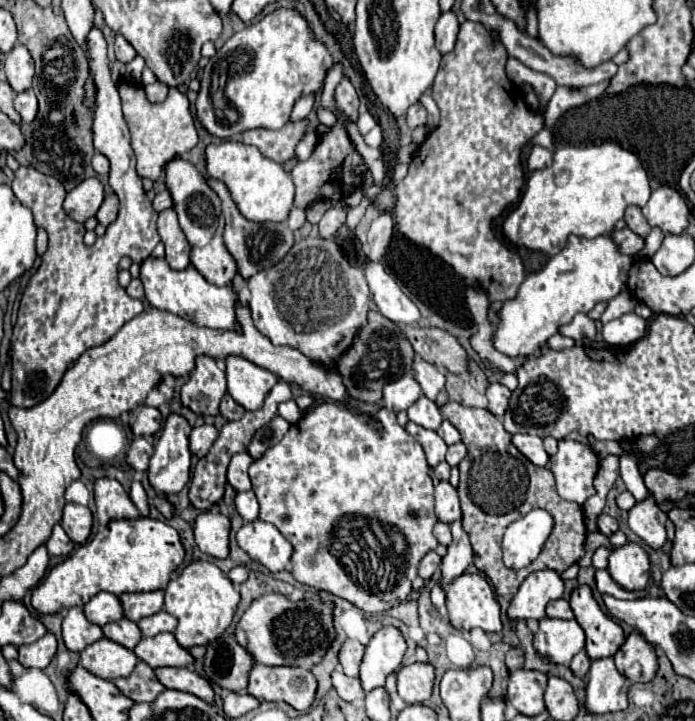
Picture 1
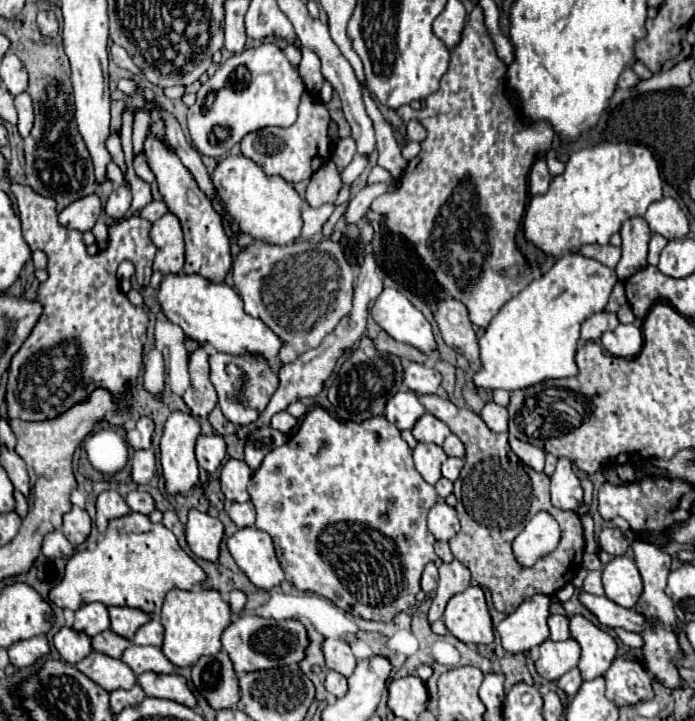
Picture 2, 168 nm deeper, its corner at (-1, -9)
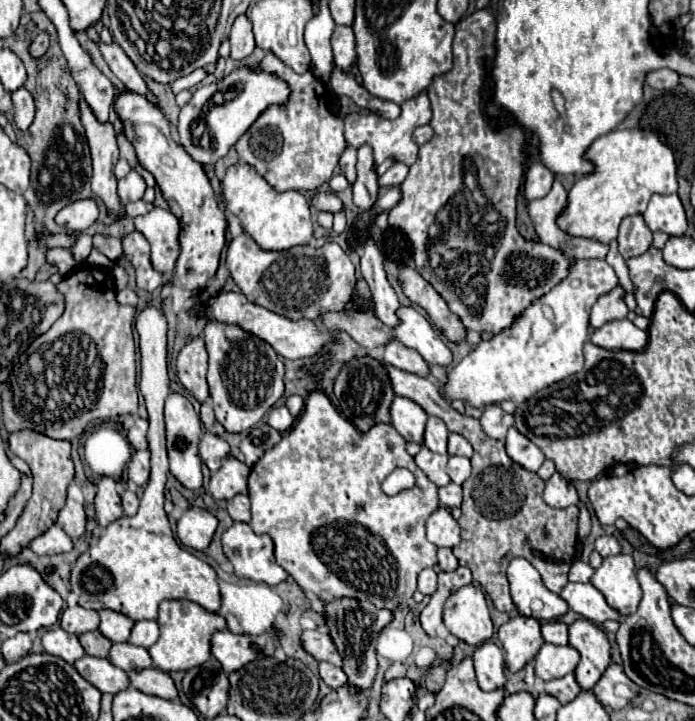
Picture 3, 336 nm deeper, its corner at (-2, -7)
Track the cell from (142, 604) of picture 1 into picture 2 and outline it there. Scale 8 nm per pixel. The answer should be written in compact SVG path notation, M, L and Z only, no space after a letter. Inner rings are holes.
M111 607L109 617L111 617L111 629L127 639L131 639L141 625L153 619L149 613L131 607Z

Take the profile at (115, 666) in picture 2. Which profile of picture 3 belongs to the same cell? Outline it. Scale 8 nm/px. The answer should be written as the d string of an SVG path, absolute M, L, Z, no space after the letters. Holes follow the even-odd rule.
M84 655L74 663L74 667L88 683L92 683L102 693L114 695L130 685L128 675L122 669L114 667L108 659L96 659L96 657Z

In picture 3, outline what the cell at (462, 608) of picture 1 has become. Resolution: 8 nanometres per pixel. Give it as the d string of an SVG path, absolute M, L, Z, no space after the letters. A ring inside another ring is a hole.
M466 585L452 593L444 605L444 625L446 629L468 645L480 645L492 637L492 619L484 593Z

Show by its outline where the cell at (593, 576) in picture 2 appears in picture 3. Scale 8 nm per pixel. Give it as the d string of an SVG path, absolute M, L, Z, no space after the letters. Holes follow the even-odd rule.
M574 561L570 565L570 573L568 573L568 579L570 581L580 581L580 583L588 583L590 577L592 577L594 569L588 565L588 563L582 563L582 561Z

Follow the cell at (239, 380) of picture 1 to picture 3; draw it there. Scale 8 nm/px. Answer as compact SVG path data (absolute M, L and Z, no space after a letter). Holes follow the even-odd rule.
M210 319L204 327L204 341L208 351L208 387L216 421L228 433L242 433L256 425L284 395L284 365L266 341L238 325Z

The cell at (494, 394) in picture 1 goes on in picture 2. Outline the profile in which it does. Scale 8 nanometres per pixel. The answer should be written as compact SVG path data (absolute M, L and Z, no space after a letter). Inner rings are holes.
M487 401L485 407L481 409L481 419L487 423L487 427L495 433L503 433L507 431L507 409L493 403L493 401Z

